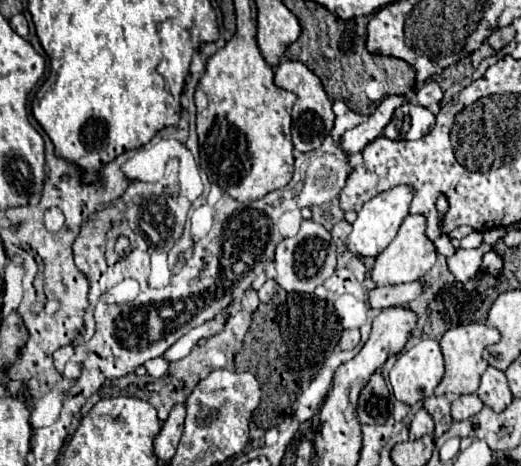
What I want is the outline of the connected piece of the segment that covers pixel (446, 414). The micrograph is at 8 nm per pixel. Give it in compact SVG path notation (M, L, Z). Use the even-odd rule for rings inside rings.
M431 396L431 398L423 400L423 406L435 420L435 436L441 436L443 432L447 432L453 422L451 404L449 404L447 396Z

